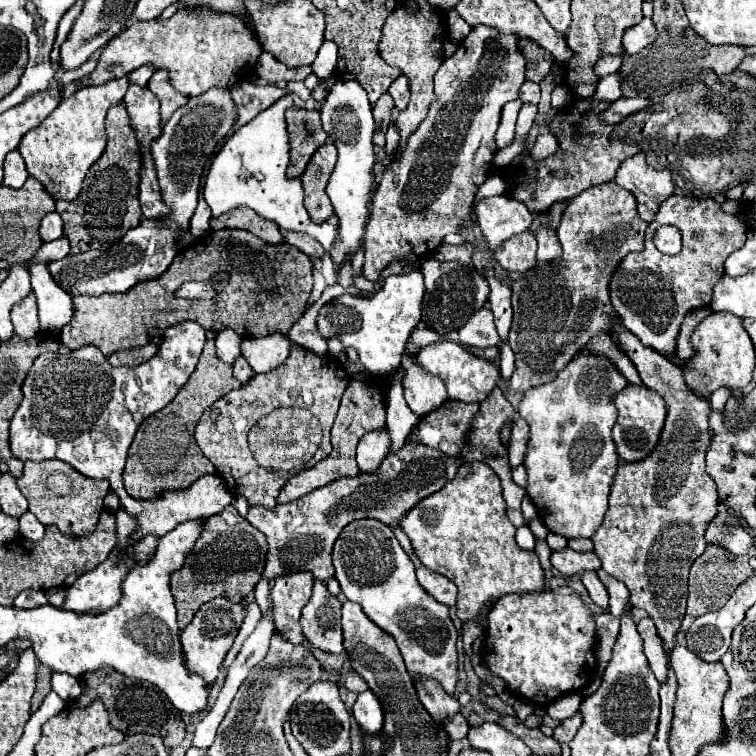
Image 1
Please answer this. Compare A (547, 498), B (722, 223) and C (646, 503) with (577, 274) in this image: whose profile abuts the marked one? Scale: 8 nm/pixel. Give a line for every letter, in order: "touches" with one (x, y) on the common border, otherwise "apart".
A: touches (555, 377)
B: touches (618, 264)
C: touches (610, 323)

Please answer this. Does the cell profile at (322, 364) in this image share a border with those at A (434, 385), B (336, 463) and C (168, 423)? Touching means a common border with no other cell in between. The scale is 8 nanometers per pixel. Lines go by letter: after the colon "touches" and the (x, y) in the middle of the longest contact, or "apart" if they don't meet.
A: apart
B: touches (332, 425)
C: touches (196, 424)

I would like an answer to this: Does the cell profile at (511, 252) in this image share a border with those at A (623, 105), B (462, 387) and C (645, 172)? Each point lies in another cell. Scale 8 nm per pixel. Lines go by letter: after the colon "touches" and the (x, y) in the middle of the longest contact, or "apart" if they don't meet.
A: apart
B: apart
C: apart

